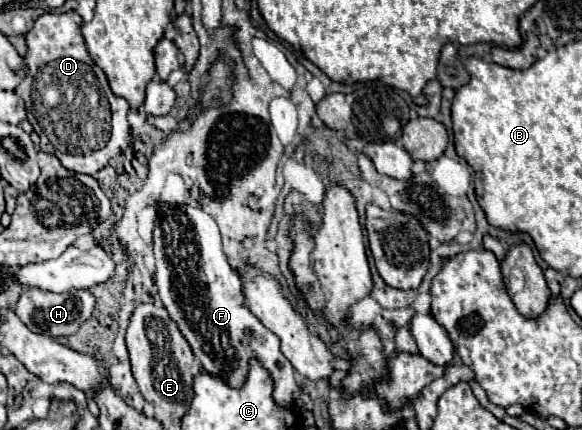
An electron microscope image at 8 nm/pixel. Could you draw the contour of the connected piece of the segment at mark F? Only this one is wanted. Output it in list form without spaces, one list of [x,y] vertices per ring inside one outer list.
[[[163,206],[155,218],[153,250],[157,260],[155,282],[159,298],[191,344],[201,368],[223,376],[227,384],[243,384],[247,360],[255,356],[271,376],[275,376],[275,402],[293,404],[301,394],[295,370],[279,350],[279,338],[245,308],[241,280],[221,250],[221,236],[215,220],[193,206],[183,206],[181,220],[181,206]]]

